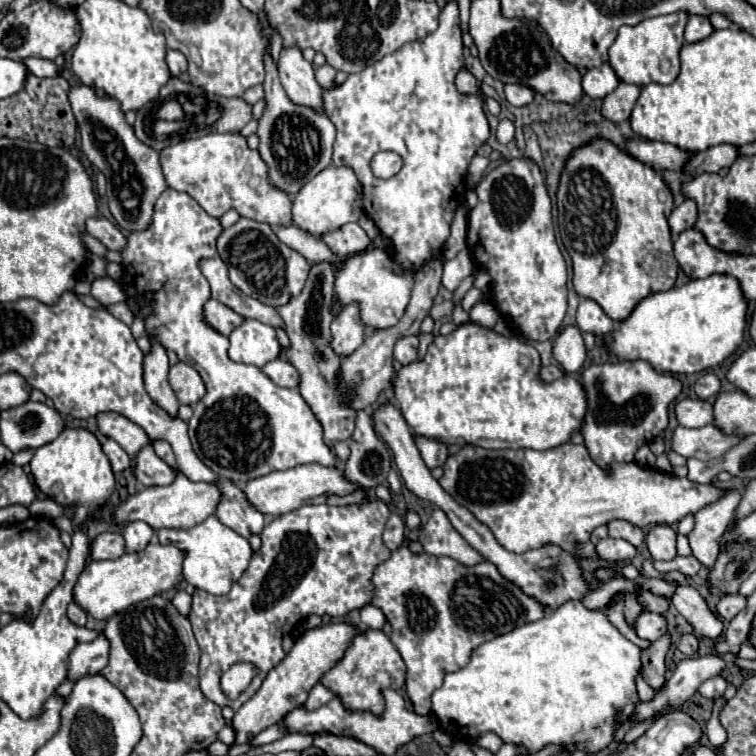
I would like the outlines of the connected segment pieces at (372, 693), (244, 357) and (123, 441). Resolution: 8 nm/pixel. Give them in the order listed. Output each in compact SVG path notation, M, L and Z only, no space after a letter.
M369 628L365 634L353 640L343 660L337 666L333 666L321 678L321 682L325 682L325 686L329 686L329 690L333 690L337 696L341 696L345 706L349 706L351 710L369 710L373 714L381 714L383 710L381 690L383 688L399 690L405 684L405 662L397 648L381 630Z
M247 318L229 334L229 358L241 364L263 366L269 360L275 360L281 352L275 328Z
M105 412L97 416L97 424L99 430L113 438L131 458L131 472L135 470L135 458L137 454L151 444L149 436L145 434L145 430L141 430L141 426L137 426L135 422L131 422L129 418L115 414L115 412Z

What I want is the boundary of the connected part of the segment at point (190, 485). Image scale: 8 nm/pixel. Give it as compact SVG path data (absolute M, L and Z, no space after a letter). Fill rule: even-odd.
M177 474L177 482L173 486L151 486L143 488L141 492L129 496L113 510L113 524L127 526L129 522L141 520L147 522L153 530L161 528L191 528L199 522L203 522L207 516L215 512L217 498L221 498L219 490L215 486L209 486L207 482L191 482L183 474Z

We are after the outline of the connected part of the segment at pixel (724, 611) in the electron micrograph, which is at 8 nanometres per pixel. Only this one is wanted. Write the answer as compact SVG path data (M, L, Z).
M733 594L733 596L723 596L717 604L717 616L723 618L725 622L729 622L735 614L739 614L743 608L745 608L745 598L739 596L739 594Z

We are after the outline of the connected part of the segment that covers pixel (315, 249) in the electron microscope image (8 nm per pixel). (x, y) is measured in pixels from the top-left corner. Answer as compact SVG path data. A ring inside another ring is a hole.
M273 226L275 234L283 244L287 244L291 250L297 250L301 256L305 256L309 262L329 262L329 264L341 264L345 258L335 254L319 236L313 236L297 226Z

